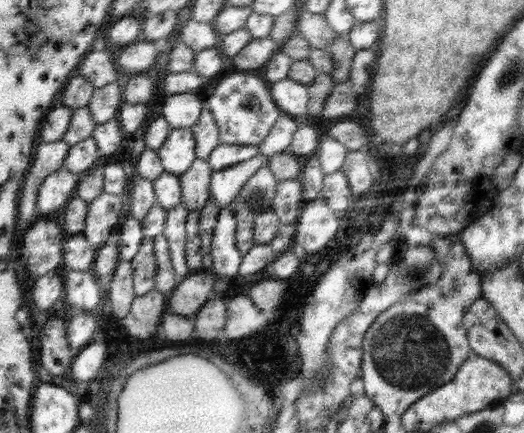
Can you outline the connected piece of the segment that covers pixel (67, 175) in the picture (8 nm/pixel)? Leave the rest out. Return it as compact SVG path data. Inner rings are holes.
M62 168L51 172L40 185L37 205L42 217L64 207L75 196L79 176Z

